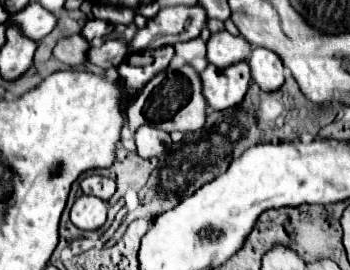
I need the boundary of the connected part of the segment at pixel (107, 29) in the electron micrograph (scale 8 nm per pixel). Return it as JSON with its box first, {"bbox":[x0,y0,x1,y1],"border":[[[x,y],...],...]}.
{"bbox":[83,20,115,40],"border":[[[89,20],[87,24],[85,24],[85,28],[83,28],[83,38],[85,40],[93,40],[93,38],[105,38],[105,36],[109,36],[111,32],[115,30],[115,24],[111,24],[111,22],[105,22],[105,20]]]}

